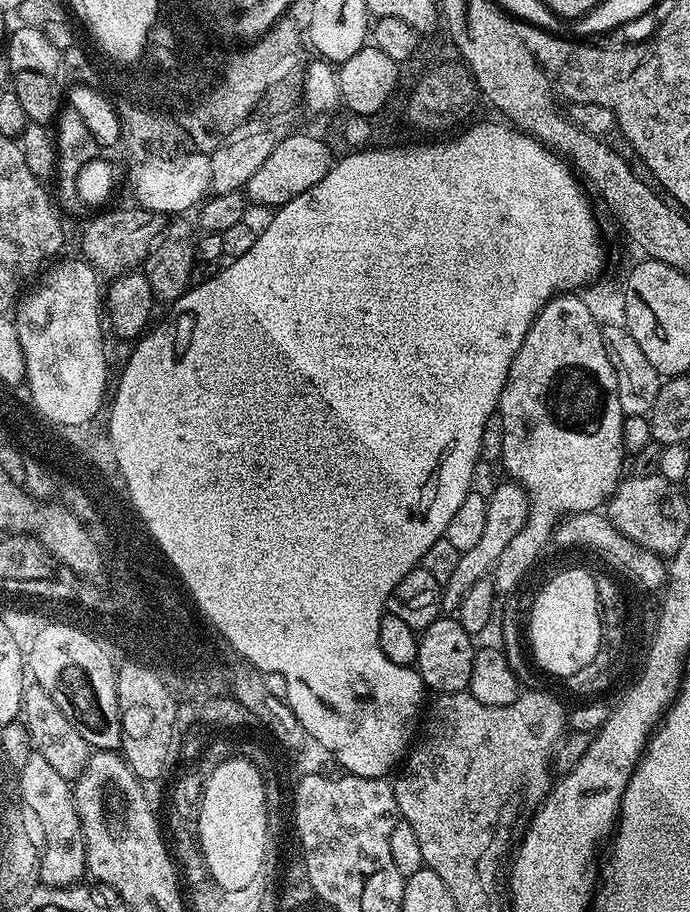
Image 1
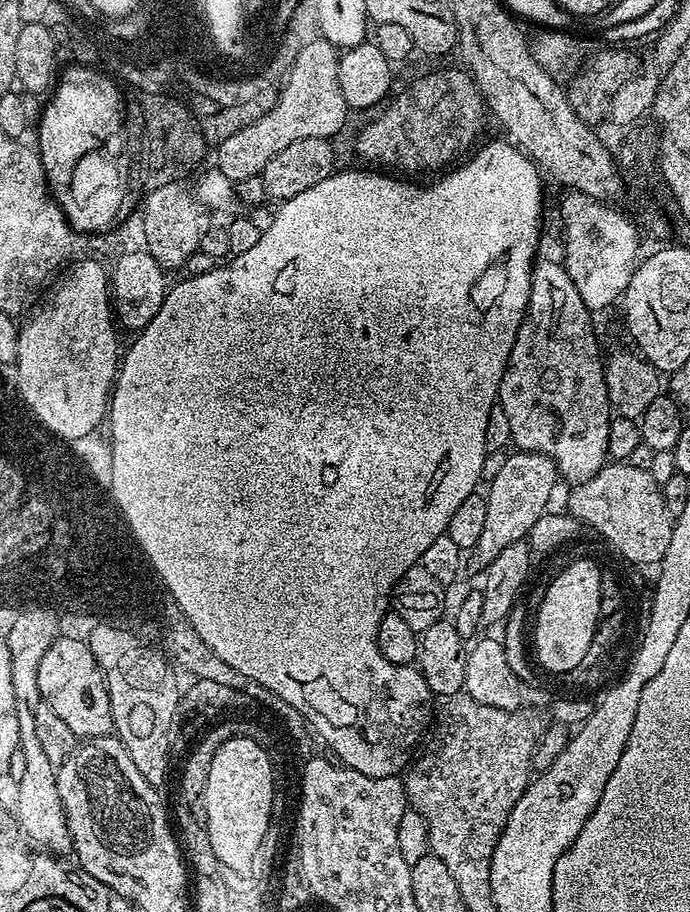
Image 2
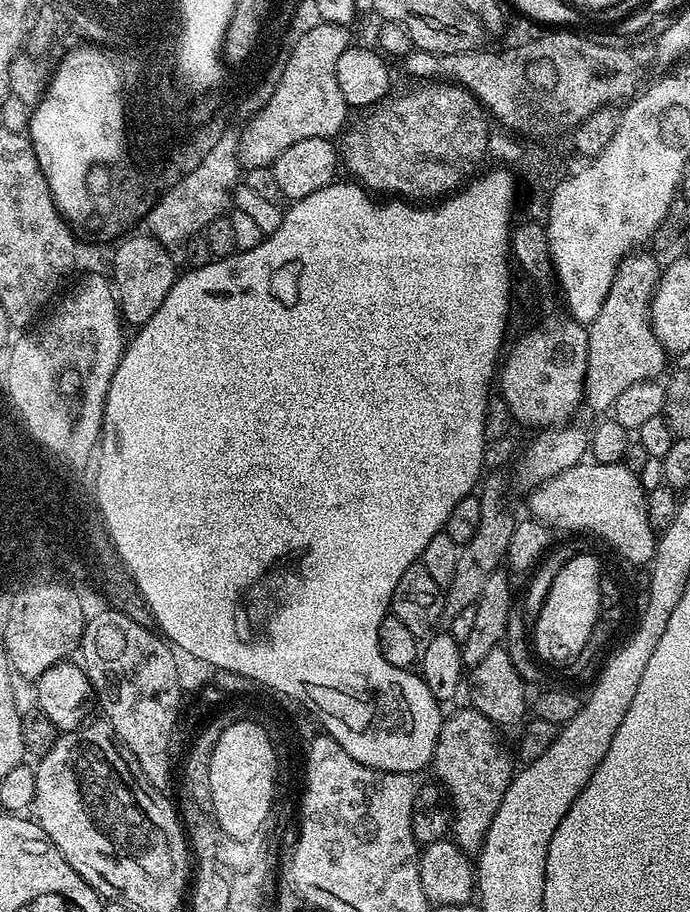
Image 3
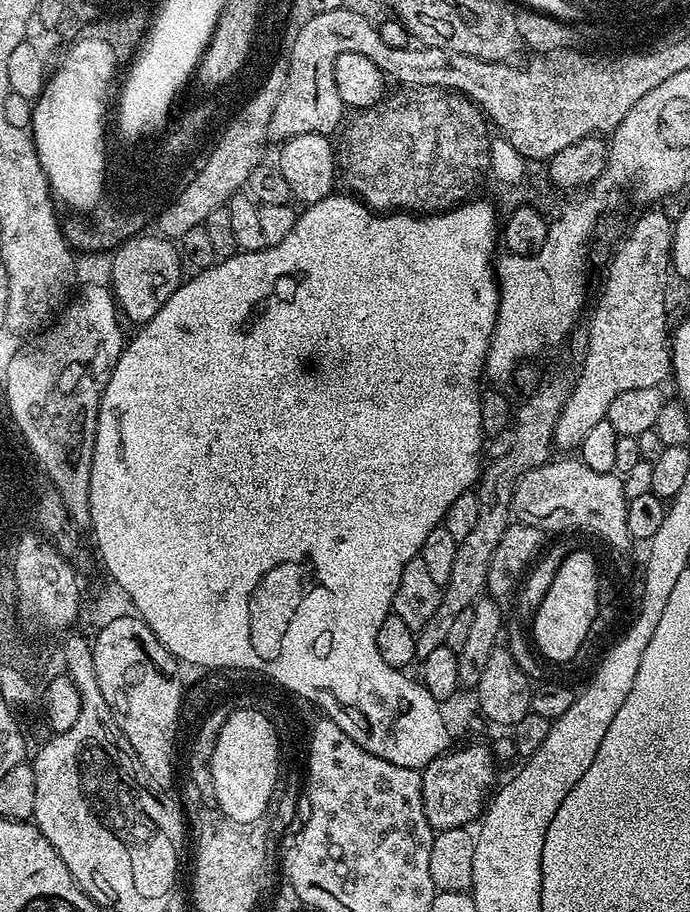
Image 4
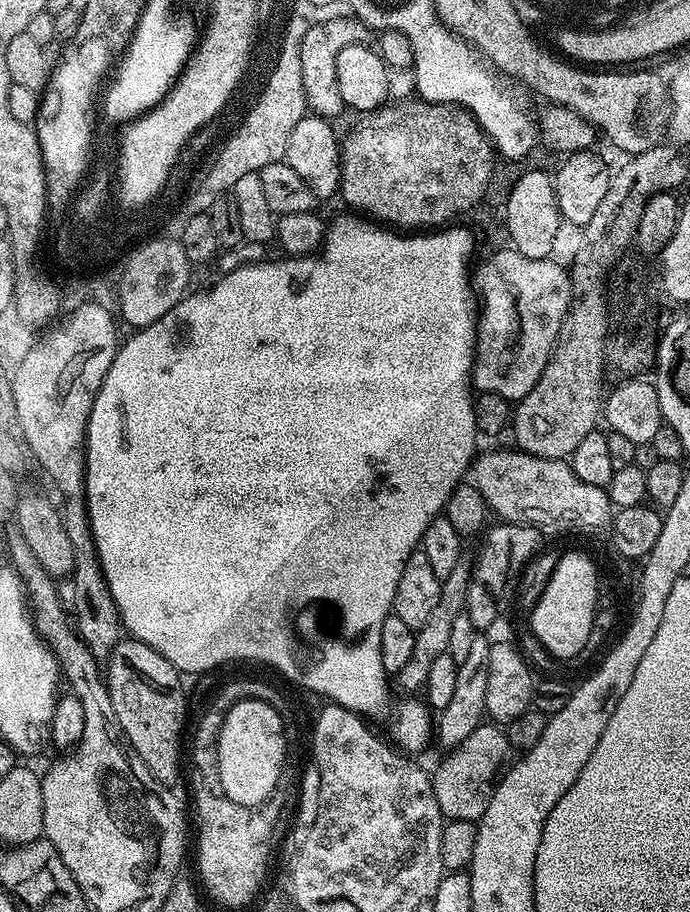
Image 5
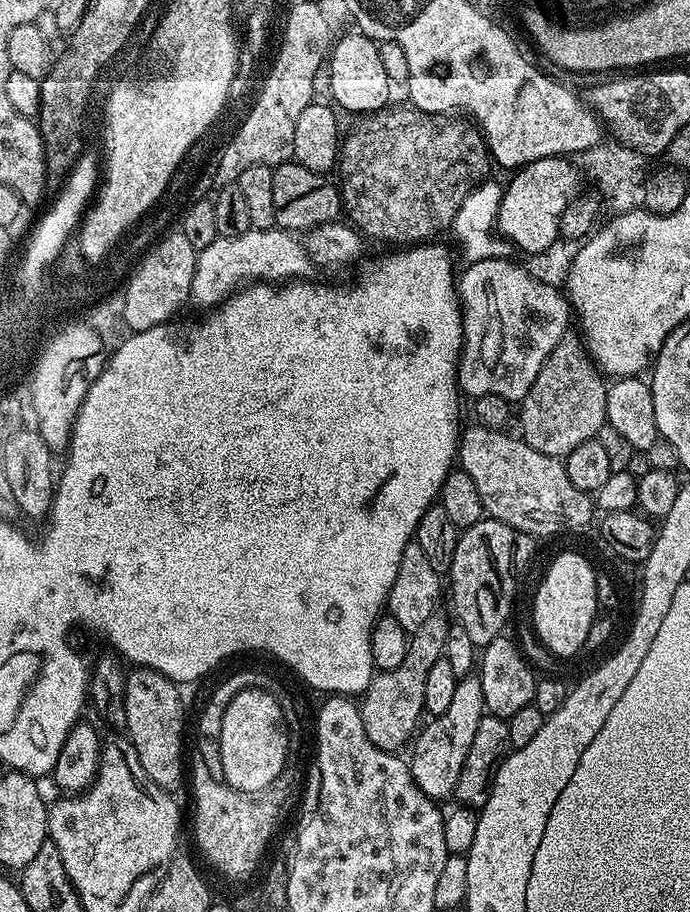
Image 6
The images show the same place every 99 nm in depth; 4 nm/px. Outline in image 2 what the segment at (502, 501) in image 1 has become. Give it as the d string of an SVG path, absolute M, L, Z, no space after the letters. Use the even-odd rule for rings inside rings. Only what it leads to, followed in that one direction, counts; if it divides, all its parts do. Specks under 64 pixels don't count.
M519 450L508 454L506 464L492 483L487 485L484 501L486 502L486 527L483 528L478 542L470 549L466 564L477 574L483 573L514 542L524 540L528 531L549 511L552 495L556 492L558 473L556 464L549 456L537 452L522 452Z

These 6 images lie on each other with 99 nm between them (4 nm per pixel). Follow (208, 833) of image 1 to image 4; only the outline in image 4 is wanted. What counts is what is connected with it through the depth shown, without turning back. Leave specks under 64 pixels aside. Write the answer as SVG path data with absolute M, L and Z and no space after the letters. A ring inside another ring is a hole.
M241 710L240 716L232 716L224 732L218 734L216 756L211 760L210 792L217 808L232 812L235 820L252 820L264 808L268 792L272 792L272 776L276 776L276 736L272 736L272 727L264 716L256 716L256 711Z

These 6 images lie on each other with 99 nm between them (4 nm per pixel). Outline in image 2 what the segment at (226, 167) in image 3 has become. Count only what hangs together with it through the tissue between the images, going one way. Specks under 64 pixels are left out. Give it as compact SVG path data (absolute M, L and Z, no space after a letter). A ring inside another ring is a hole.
M177 182L162 186L147 193L142 200L144 210L144 243L143 247L165 270L183 269L190 254L200 251L200 239L206 230L213 227L213 213L202 202L198 202L191 187L183 188Z

